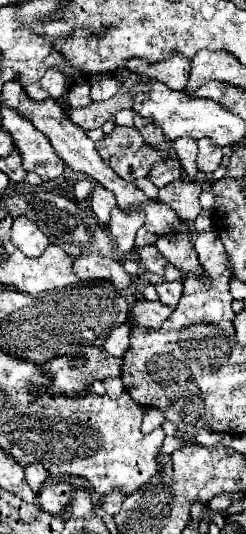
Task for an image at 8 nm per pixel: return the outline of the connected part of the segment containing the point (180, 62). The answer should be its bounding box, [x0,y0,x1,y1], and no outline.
[124,54,190,90]

